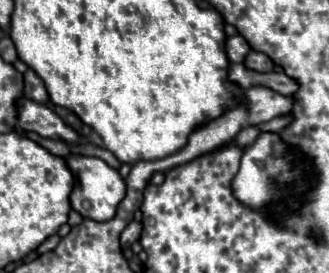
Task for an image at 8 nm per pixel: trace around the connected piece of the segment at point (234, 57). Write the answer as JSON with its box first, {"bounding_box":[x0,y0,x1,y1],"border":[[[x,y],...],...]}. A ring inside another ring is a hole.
{"bounding_box":[226,34,250,62],"border":[[[240,34],[230,36],[226,40],[226,56],[230,62],[242,62],[248,52],[250,52],[250,46],[248,46],[248,42],[244,42],[244,38]]]}

